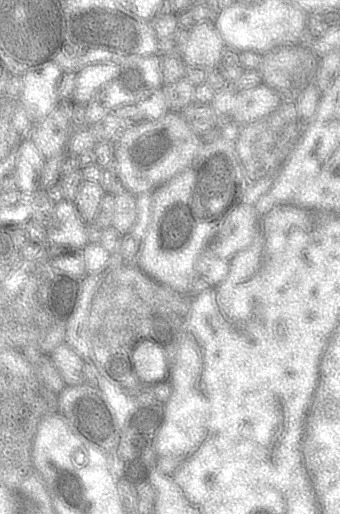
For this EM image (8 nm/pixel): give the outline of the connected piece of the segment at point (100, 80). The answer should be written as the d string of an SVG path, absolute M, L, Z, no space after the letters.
M95 63L77 73L73 98L78 103L87 104L96 90L104 83L117 77L119 64Z

